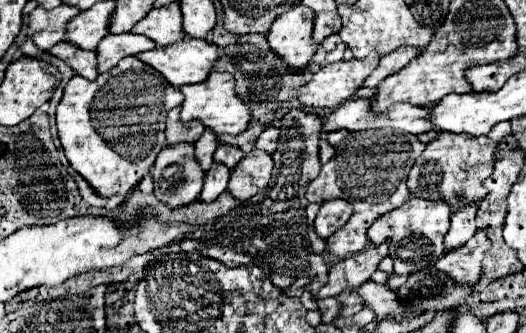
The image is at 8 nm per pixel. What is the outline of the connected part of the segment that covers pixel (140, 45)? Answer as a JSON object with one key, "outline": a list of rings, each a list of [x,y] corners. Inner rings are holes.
{"outline":[[[123,33],[123,35],[105,35],[105,39],[101,39],[99,47],[97,47],[97,67],[99,73],[109,71],[111,67],[115,67],[123,57],[127,55],[137,55],[143,51],[153,49],[155,43],[151,39],[147,39],[145,35],[135,35],[135,33]]]}

